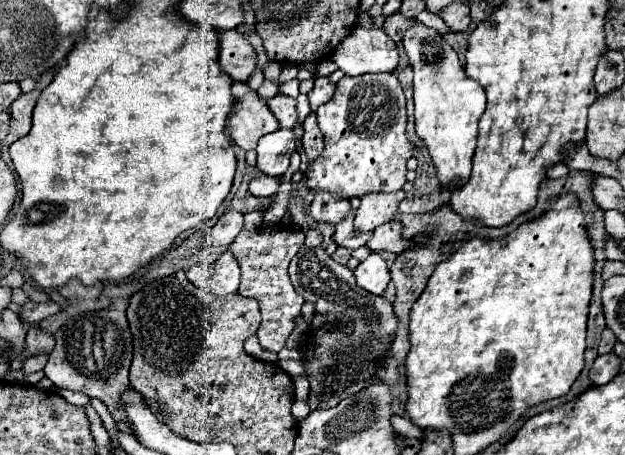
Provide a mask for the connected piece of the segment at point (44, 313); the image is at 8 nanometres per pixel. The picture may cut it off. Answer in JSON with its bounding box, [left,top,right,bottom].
[20,300,62,324]

